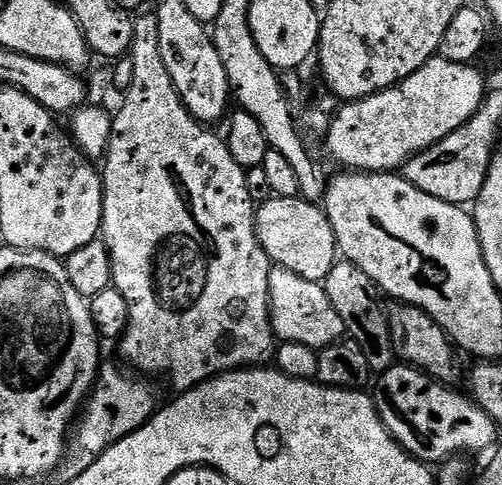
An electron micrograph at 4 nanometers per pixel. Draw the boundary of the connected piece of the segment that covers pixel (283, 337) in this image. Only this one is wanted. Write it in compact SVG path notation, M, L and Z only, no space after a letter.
M275 266L272 267L269 278L269 298L271 299L271 329L280 341L297 342L316 350L322 350L347 336L345 322L341 322L341 314L333 310L333 302L329 302L327 292L320 281L306 280L301 278L301 274L293 274L293 270Z

